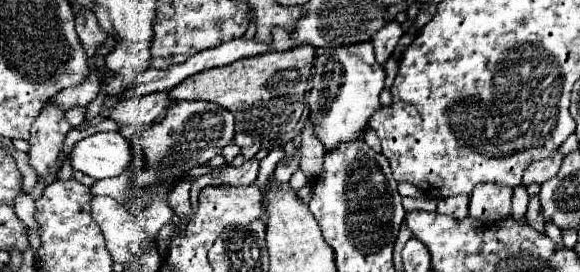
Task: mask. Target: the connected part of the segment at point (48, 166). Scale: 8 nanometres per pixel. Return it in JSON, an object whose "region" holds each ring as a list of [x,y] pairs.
{"region":[[[47,103],[35,123],[31,125],[29,137],[29,163],[37,171],[37,177],[49,185],[55,181],[59,165],[61,165],[61,151],[71,125],[65,119],[65,113],[55,105]]]}

